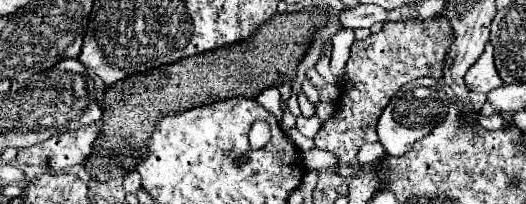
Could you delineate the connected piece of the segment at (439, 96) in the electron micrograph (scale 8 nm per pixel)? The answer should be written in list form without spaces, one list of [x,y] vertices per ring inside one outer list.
[[[421,76],[405,86],[399,88],[399,92],[391,98],[387,108],[383,110],[379,124],[377,124],[377,134],[379,142],[391,156],[403,156],[419,138],[431,132],[435,120],[437,124],[447,116],[447,92],[441,80]]]

